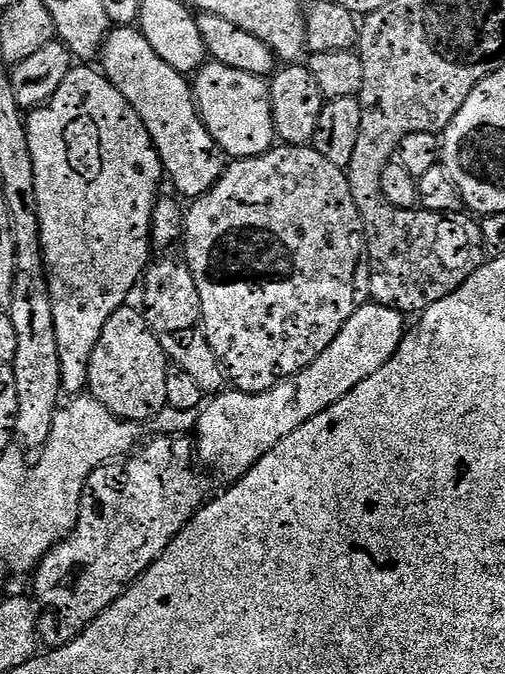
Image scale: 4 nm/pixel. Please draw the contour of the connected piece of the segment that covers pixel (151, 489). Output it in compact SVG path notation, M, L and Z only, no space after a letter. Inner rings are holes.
M160 436L150 441L144 449L141 447L135 453L136 460L129 459L129 464L118 469L113 476L107 476L104 470L97 470L89 476L76 527L67 540L61 540L45 554L34 572L34 596L43 609L43 623L45 620L56 628L68 628L69 637L80 635L127 591L128 585L138 580L159 556L163 556L172 545L172 540L204 507L209 495L208 488L192 465L194 444L189 437L188 440L184 436Z

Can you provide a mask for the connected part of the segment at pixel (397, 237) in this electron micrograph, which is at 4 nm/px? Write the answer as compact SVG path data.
M346 172L348 180L360 184L360 199L356 202L364 218L366 236L366 264L372 267L368 284L375 303L396 308L405 314L422 314L434 302L442 302L471 280L486 263L486 241L479 219L460 212L434 212L419 207L400 208L380 196L364 196L368 188L376 188L376 172Z

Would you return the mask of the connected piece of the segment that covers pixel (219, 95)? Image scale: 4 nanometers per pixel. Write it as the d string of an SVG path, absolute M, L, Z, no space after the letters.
M208 62L195 73L194 95L204 125L210 130L213 138L220 143L220 149L229 157L249 160L251 156L264 156L272 151L278 135L272 117L272 89L265 77L255 76L246 70L234 70L219 62Z

